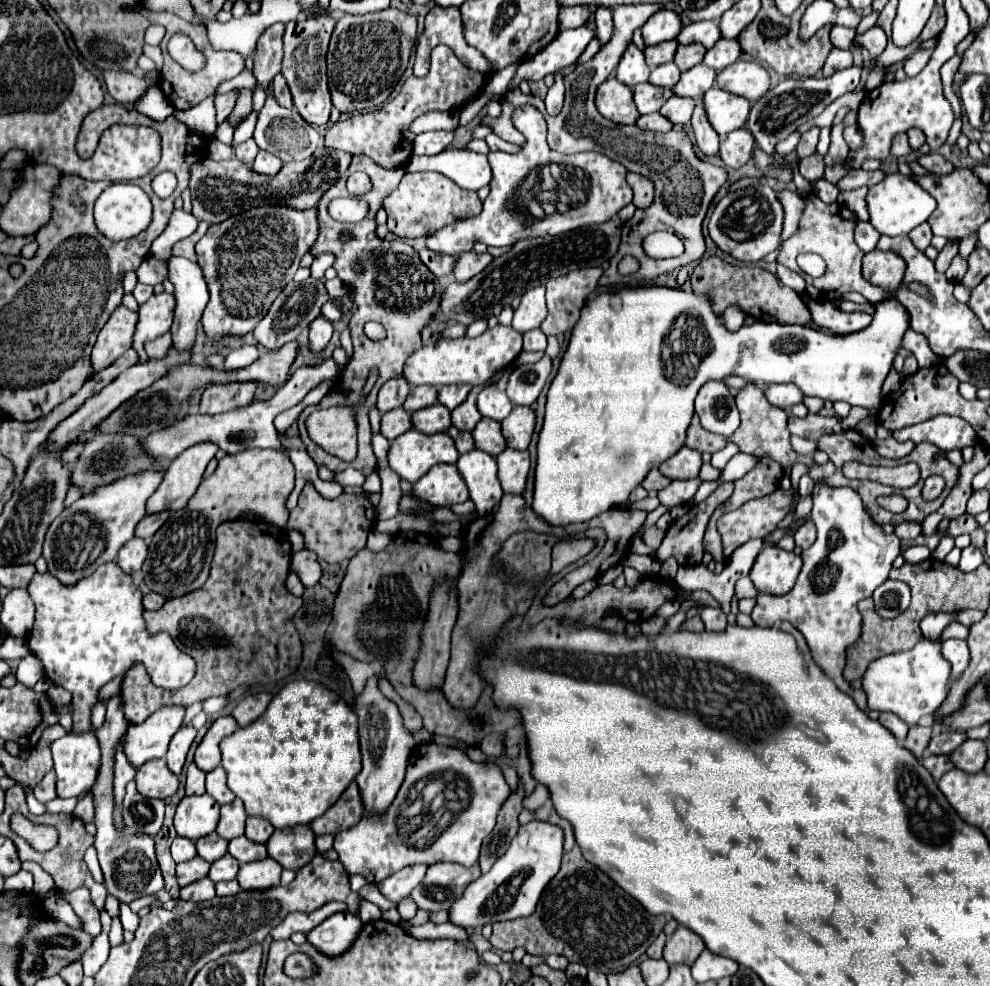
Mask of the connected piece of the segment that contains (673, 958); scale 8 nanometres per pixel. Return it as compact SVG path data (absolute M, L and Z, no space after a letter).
M678 926L664 946L664 960L668 964L692 964L706 948L702 938L686 926Z

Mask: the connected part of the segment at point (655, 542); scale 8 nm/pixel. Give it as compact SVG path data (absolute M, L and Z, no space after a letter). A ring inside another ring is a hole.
M652 526L652 528L646 528L644 532L642 532L642 538L644 538L644 542L650 546L650 548L658 548L660 544L662 544L662 538L664 538L664 532L662 530L658 530L656 526Z

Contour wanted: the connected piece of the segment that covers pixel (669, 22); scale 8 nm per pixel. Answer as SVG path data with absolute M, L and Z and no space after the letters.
M660 8L642 26L642 38L644 38L646 46L654 46L654 44L660 44L666 40L674 40L680 30L682 30L680 16L674 10Z

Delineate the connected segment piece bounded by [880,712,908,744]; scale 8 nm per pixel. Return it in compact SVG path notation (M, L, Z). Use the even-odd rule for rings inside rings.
M884 712L884 714L880 716L880 724L886 726L886 728L896 736L896 740L898 740L900 744L904 742L904 738L906 738L906 734L908 734L908 726L906 726L896 714L892 714L892 712Z

